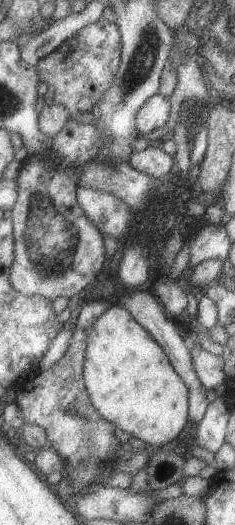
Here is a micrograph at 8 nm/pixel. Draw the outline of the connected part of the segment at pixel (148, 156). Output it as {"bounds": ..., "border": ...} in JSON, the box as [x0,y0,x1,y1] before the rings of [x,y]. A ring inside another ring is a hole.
{"bounds":[128,146,177,179],"border":[[[148,146],[142,151],[135,151],[128,161],[138,171],[158,179],[163,179],[165,174],[169,174],[177,166],[173,155],[167,154],[167,151],[157,146]]]}

